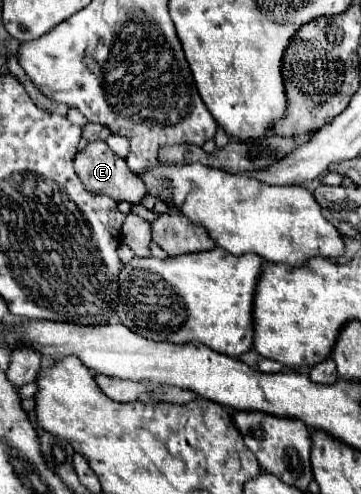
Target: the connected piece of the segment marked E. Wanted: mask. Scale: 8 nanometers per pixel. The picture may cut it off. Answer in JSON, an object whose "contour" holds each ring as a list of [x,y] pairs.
{"contour":[[[103,141],[89,143],[83,151],[79,151],[73,159],[73,169],[81,179],[81,183],[85,185],[85,189],[93,195],[109,195],[115,201],[131,201],[131,203],[139,203],[145,197],[145,185],[141,183],[141,179],[133,175],[125,159],[119,159]]]}

